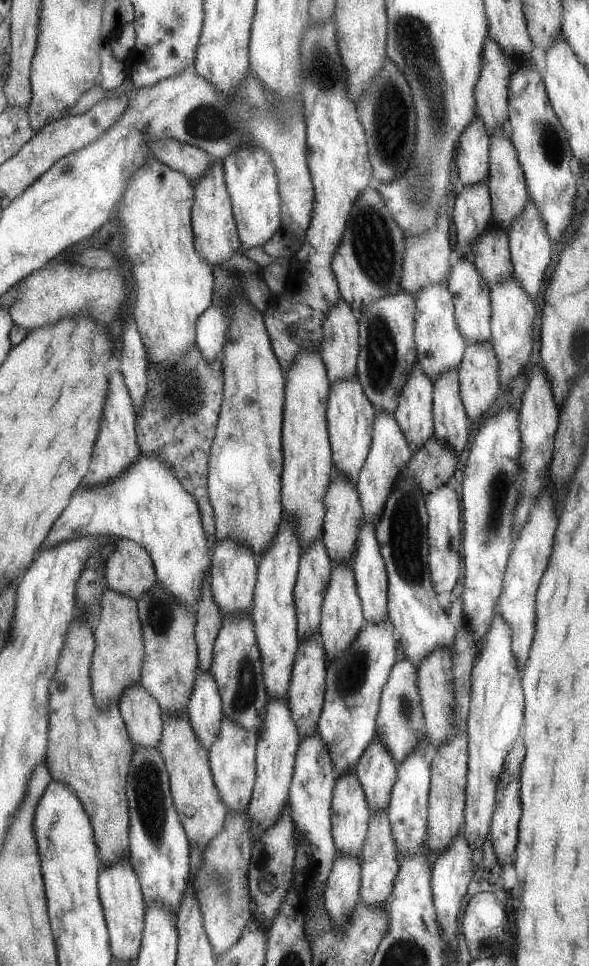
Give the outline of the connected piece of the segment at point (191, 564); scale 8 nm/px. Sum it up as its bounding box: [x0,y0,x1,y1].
[38,451,213,612]

